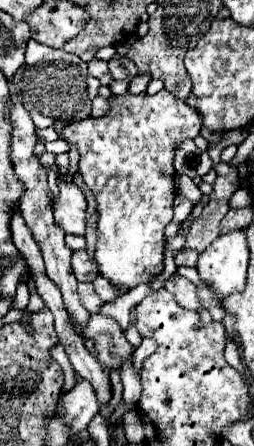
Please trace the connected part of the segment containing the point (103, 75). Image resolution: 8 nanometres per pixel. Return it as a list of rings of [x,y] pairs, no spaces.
[[[93,58],[93,60],[91,60],[87,66],[89,66],[89,74],[91,74],[91,76],[97,76],[101,84],[109,84],[109,82],[113,80],[113,78],[111,78],[111,74],[109,74],[107,62]]]

